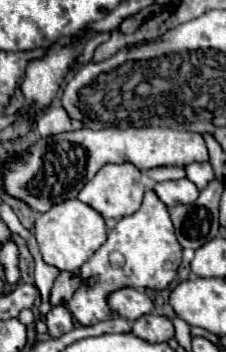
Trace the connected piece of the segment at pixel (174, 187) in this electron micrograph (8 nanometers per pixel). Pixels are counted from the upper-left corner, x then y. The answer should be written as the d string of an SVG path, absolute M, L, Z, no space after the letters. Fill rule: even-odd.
M188 178L174 180L174 182L158 182L158 184L154 184L152 190L168 208L174 208L178 204L190 204L200 194L198 188Z

